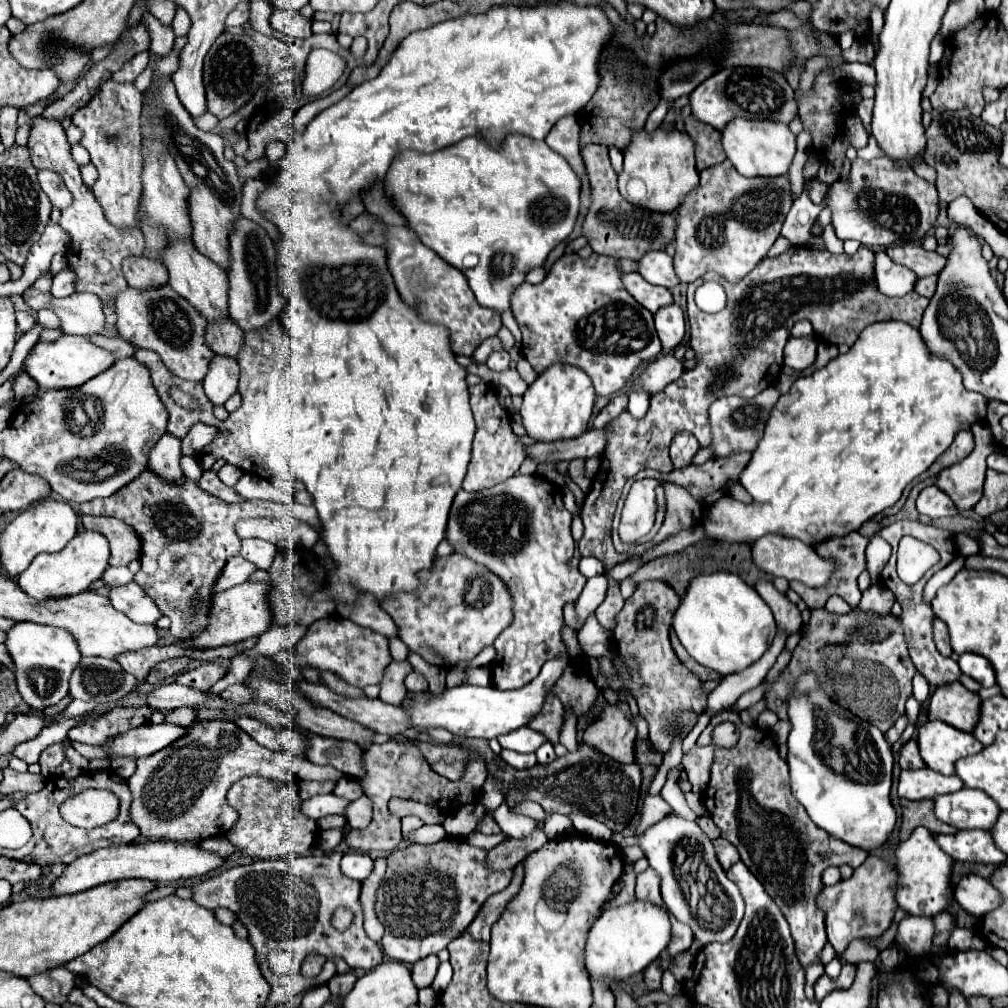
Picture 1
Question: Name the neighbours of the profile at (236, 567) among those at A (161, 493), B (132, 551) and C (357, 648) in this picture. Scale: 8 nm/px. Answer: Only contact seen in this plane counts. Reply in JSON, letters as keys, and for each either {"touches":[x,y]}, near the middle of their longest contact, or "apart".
{"A":{"touches":[221,568]},"B":"apart","C":"apart"}

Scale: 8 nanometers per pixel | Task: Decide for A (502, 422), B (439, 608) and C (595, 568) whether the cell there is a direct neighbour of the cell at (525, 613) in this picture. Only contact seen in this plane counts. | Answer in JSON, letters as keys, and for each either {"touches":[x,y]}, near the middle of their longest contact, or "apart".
{"A":{"touches":[489,487]},"B":{"touches":[498,577]},"C":{"touches":[581,573]}}

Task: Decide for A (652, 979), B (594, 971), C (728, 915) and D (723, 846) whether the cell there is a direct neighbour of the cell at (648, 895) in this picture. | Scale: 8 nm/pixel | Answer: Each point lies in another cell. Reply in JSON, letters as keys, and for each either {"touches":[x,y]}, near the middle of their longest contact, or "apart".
{"A":"apart","B":{"touches":[649,902]},"C":{"touches":[659,883]},"D":"apart"}

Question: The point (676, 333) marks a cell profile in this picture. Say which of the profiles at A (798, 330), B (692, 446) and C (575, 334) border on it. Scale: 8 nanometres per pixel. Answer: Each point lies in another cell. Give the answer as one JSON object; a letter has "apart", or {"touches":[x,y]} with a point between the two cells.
{"A":"apart","B":"apart","C":{"touches":[657,333]}}

